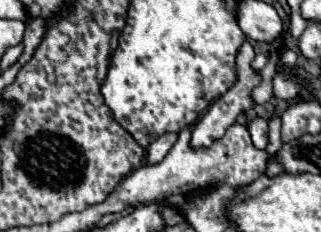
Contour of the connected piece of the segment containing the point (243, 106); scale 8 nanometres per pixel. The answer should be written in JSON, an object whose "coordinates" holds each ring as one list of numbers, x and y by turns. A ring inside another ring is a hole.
{"coordinates":[[243,42,241,44,241,48,239,48,239,52,237,52,237,60,235,60,235,64,237,64,237,82,223,94,223,96,219,96,219,100,215,100,211,106,209,106,209,110,197,120,197,124,195,124,195,128,193,128,193,134,191,134,191,148,205,148,205,146,211,146,215,140,219,140,223,134,225,134,225,130,235,122,235,118,241,114,241,112,245,112,245,110,249,110,251,106,253,106,253,100,251,100,251,90,261,82,261,76,259,76,259,72,255,72,255,70,251,70,251,66,249,66,249,62,253,60,253,50,251,50,251,44,249,42]]}

